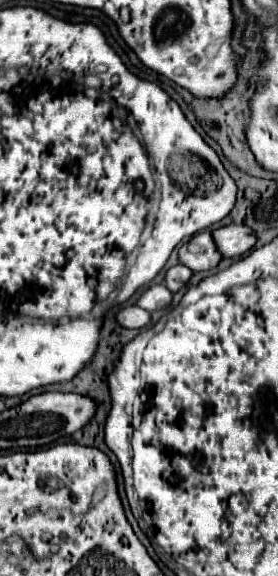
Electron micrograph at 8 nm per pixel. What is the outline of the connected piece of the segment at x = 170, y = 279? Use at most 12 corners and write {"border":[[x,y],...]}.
{"border":[[177,264],[167,270],[165,284],[171,292],[181,290],[193,270]]}

